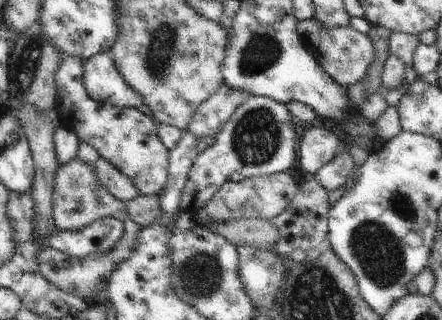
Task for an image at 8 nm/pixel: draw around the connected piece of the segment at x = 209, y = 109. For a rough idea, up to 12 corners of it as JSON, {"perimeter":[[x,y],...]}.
{"perimeter":[[219,89],[198,107],[187,130],[215,137],[232,113],[255,97]]}

